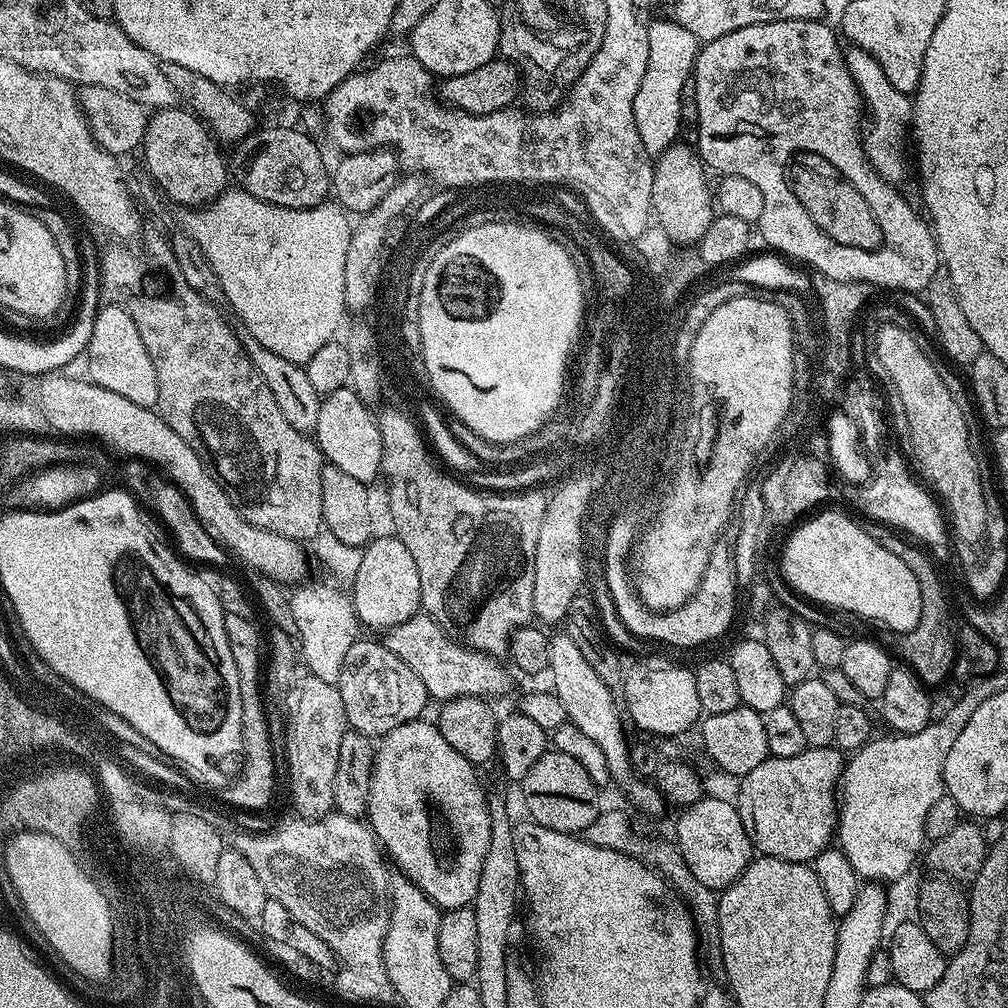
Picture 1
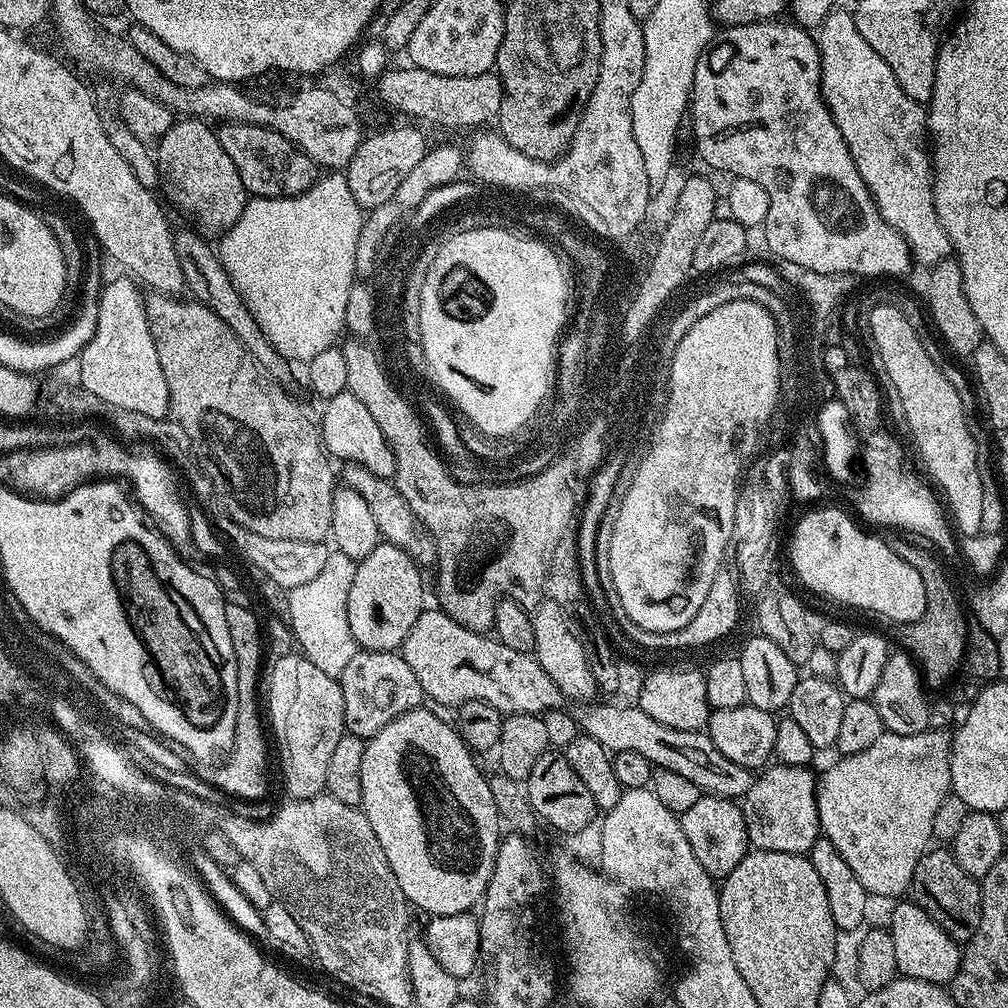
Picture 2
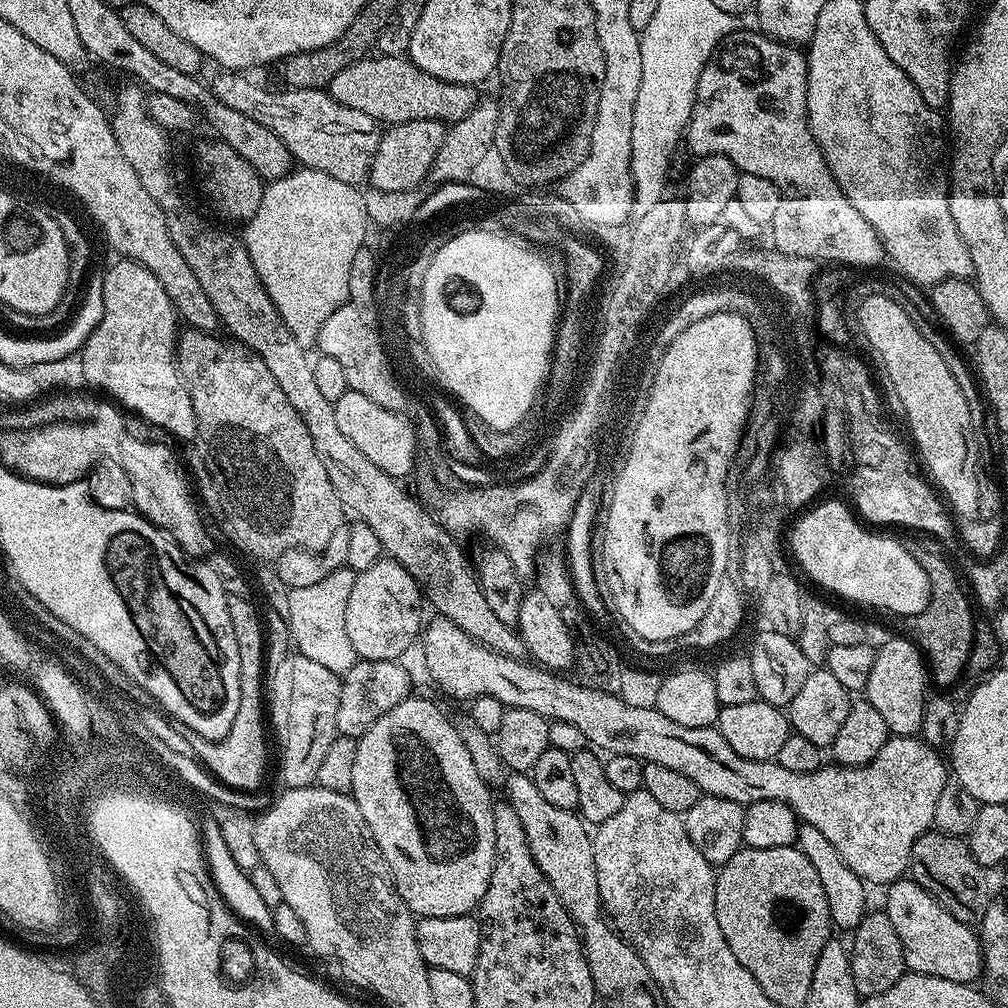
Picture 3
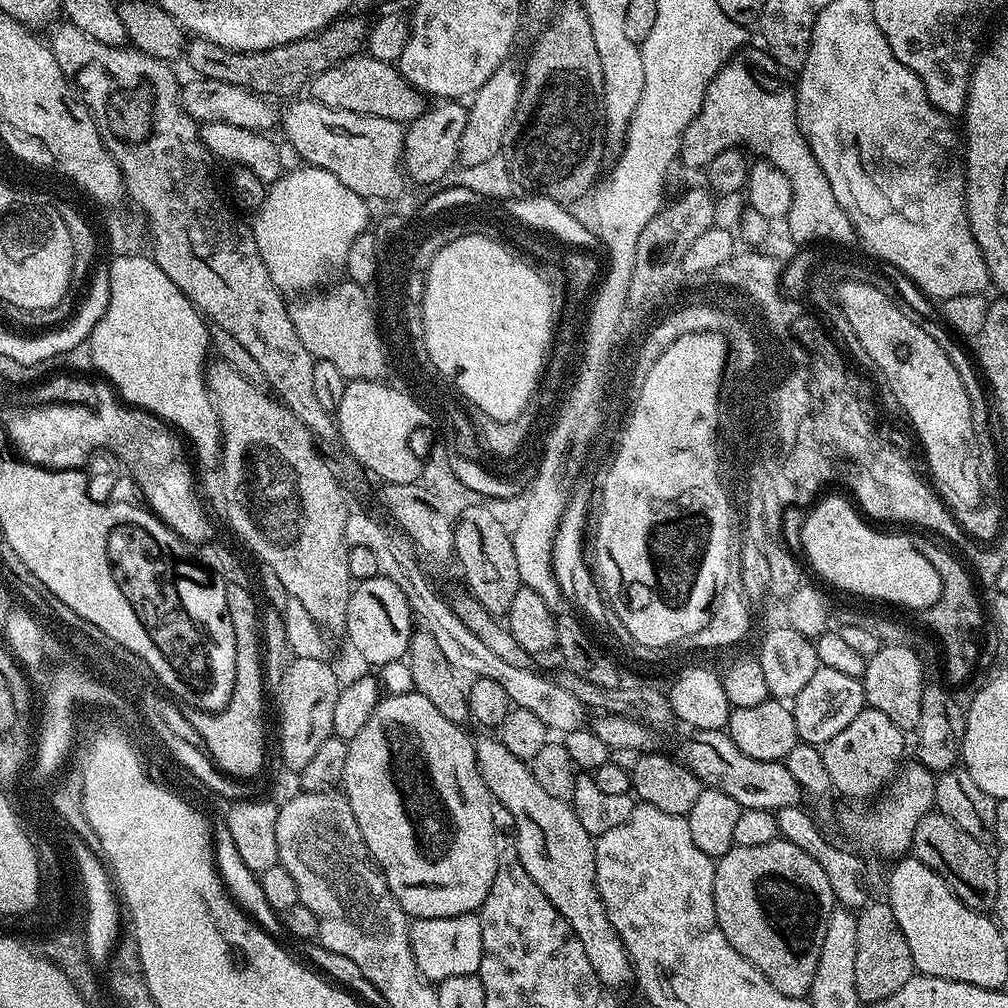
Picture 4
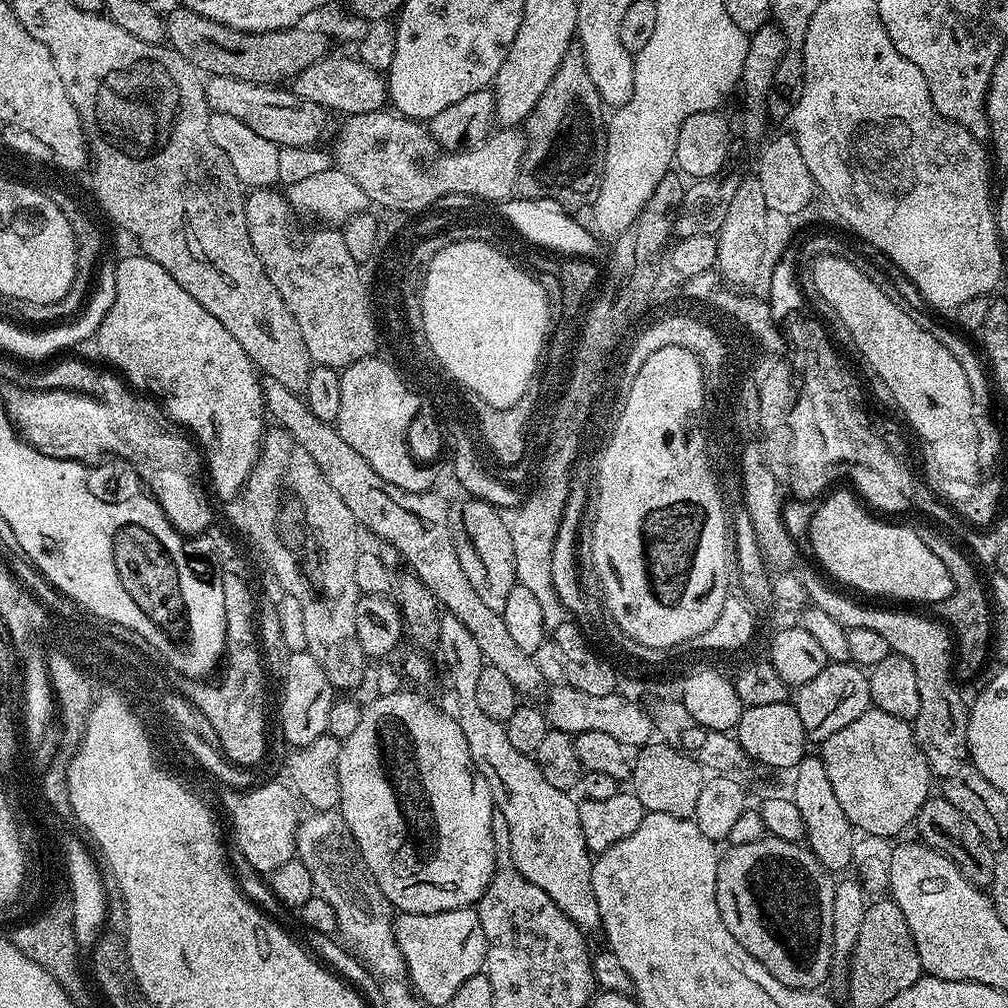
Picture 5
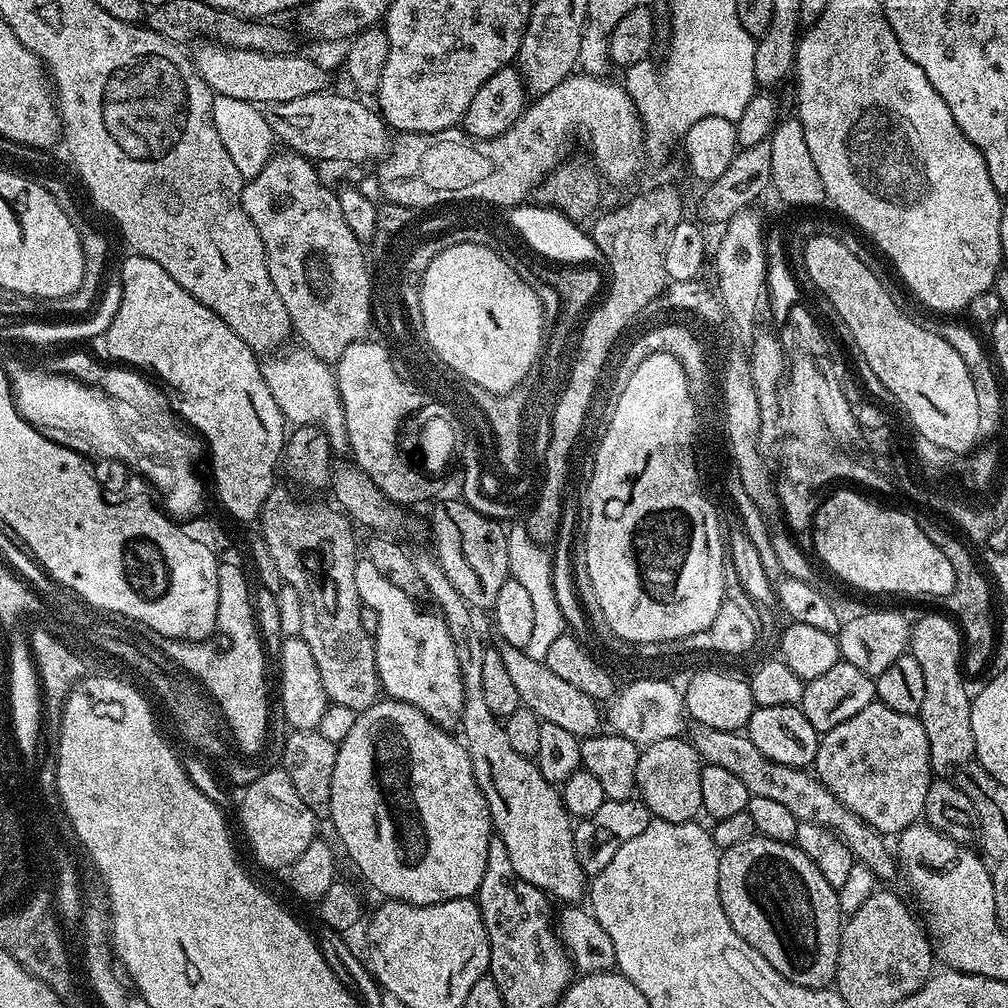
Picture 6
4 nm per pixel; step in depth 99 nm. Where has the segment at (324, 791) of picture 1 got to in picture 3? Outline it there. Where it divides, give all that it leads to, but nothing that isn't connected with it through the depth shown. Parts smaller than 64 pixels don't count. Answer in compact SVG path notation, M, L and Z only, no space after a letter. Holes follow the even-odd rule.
M289 654L270 672L270 728L276 731L280 743L280 776L289 788L310 787L316 784L318 766L330 750L330 742L337 738L336 719L338 718L338 698L340 697L341 677L336 676L326 666L299 654Z

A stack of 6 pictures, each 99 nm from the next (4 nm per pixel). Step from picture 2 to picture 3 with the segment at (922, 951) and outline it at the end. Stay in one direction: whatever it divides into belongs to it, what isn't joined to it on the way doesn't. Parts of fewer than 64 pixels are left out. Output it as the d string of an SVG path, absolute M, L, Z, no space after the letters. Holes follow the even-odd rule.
M901 878L887 885L886 892L888 897L885 898L882 908L888 913L890 922L894 922L894 930L902 942L904 967L908 972L926 974L934 978L946 978L950 982L959 984L972 984L981 979L984 959L980 949L980 938L973 925L958 922L958 918L954 918L950 910L943 908L930 893L922 890L922 886L918 886L911 878Z

